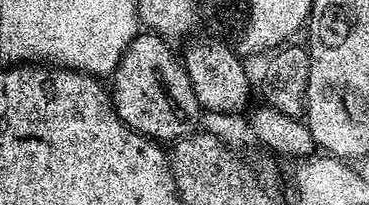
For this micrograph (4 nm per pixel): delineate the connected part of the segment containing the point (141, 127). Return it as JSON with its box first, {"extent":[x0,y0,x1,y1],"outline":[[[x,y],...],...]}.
{"extent":[113,32,201,143],"outline":[[[144,32],[123,52],[115,68],[113,100],[117,115],[129,128],[159,143],[174,143],[196,132],[201,108],[184,62],[170,49],[164,38]]]}

